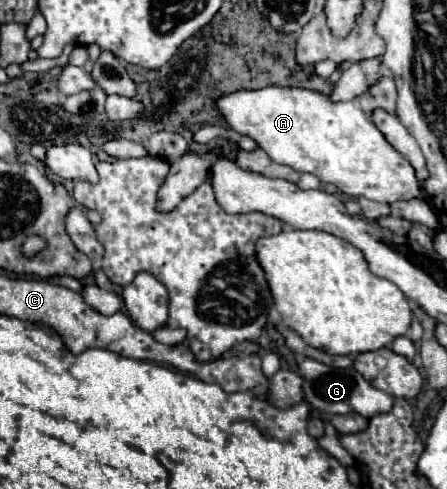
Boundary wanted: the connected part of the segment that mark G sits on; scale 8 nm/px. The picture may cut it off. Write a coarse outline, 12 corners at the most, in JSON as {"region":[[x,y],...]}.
{"region":[[302,359],[304,395],[328,415],[370,419],[394,397],[354,367]]}

